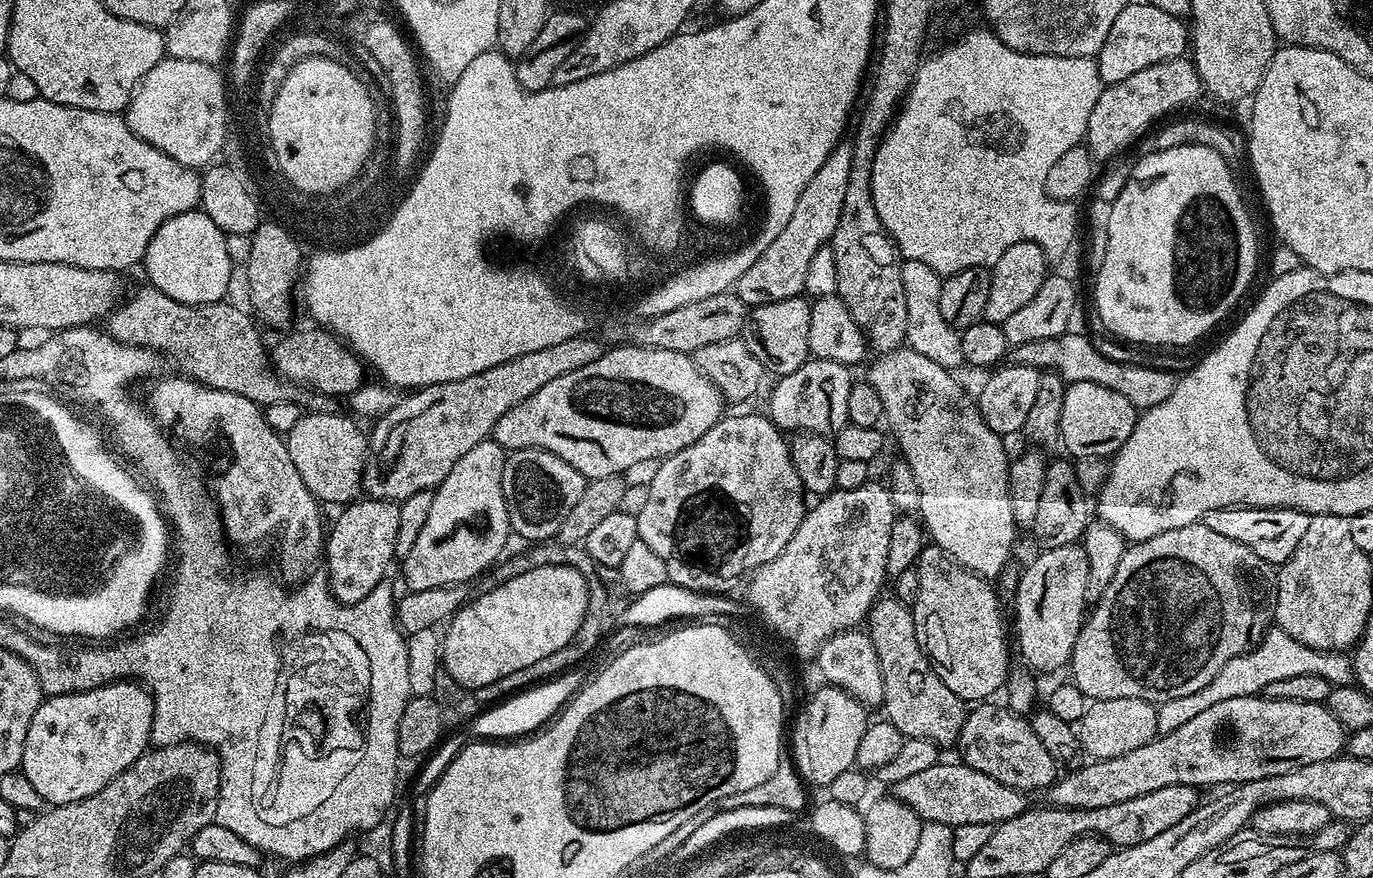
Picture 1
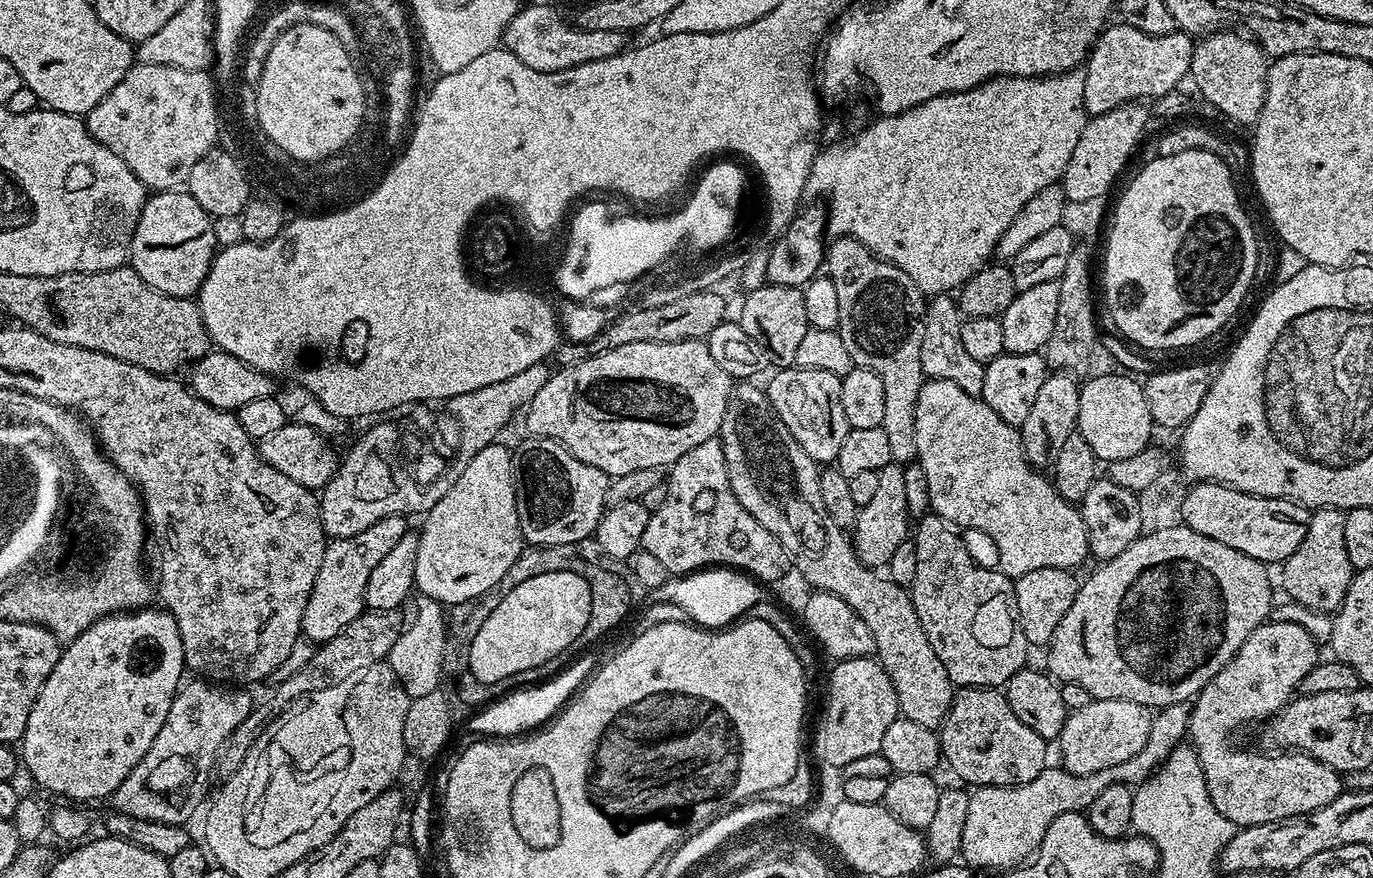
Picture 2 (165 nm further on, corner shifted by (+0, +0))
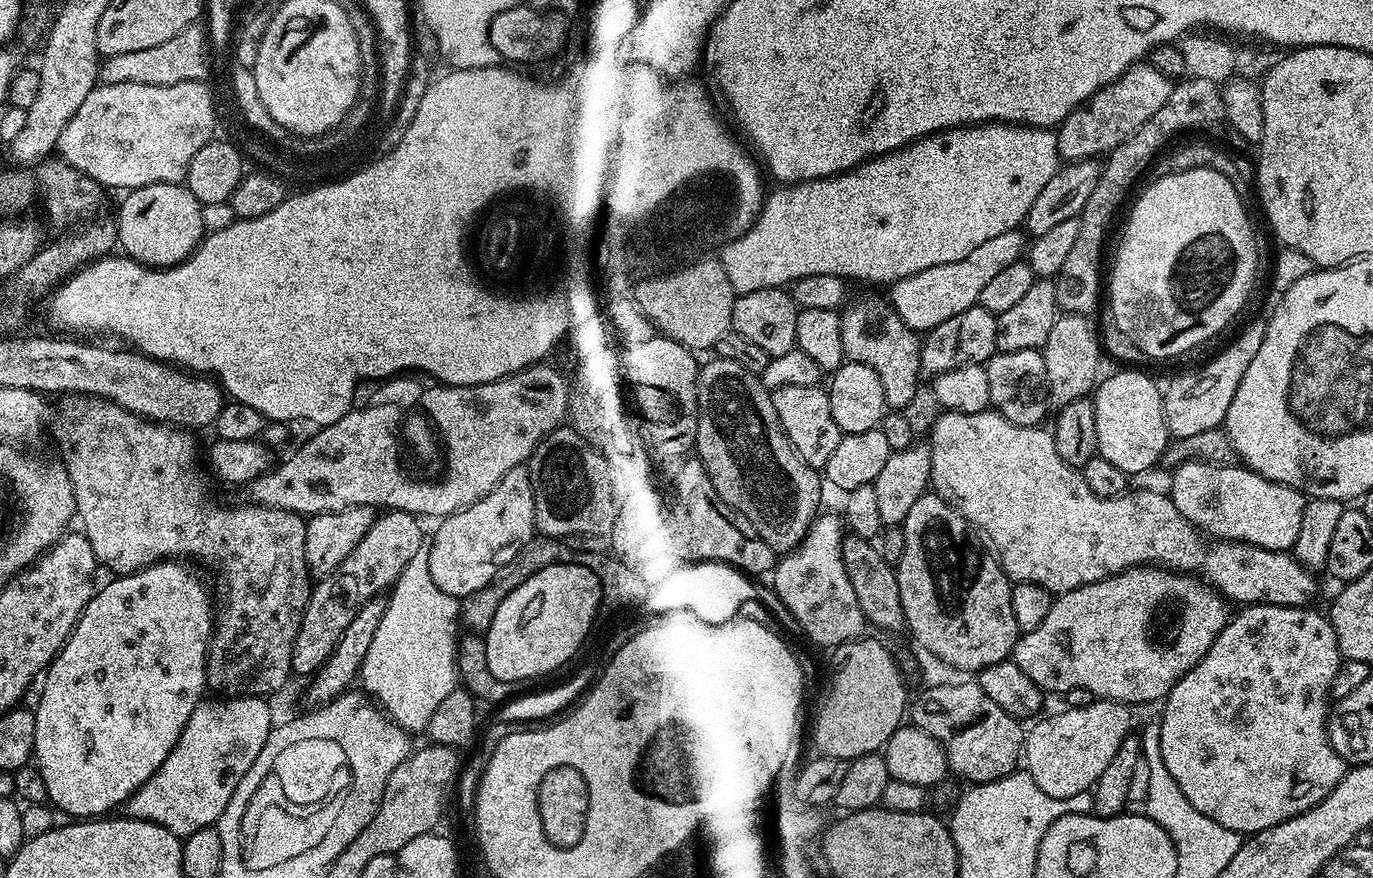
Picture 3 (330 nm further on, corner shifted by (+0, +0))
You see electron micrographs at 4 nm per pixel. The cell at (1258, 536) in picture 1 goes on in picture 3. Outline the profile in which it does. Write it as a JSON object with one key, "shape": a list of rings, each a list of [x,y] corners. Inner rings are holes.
{"shape":[[[1201,460],[1181,464],[1171,476],[1170,495],[1174,506],[1178,506],[1178,514],[1209,537],[1237,540],[1279,552],[1295,549],[1306,503],[1303,492],[1262,478],[1260,472],[1253,472],[1247,466],[1207,464]]]}

